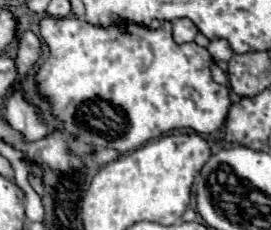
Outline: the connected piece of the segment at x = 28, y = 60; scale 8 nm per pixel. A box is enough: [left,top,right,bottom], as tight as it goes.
[18,32,40,76]

